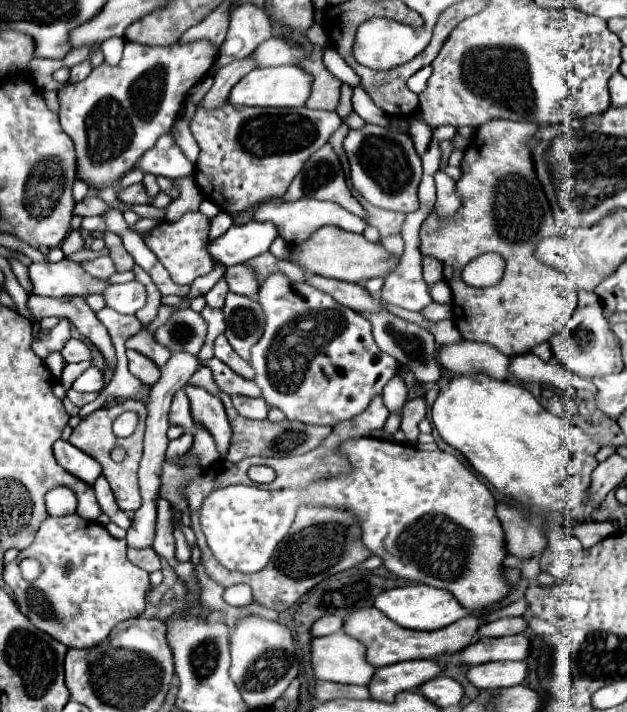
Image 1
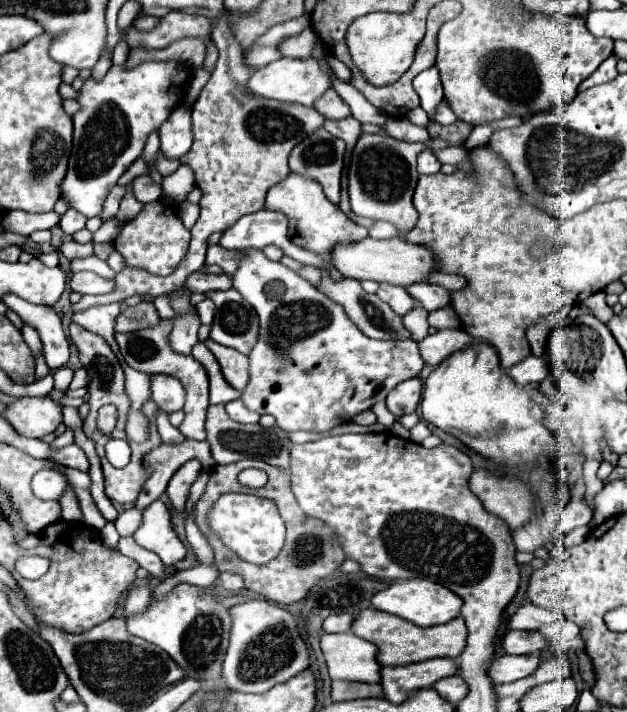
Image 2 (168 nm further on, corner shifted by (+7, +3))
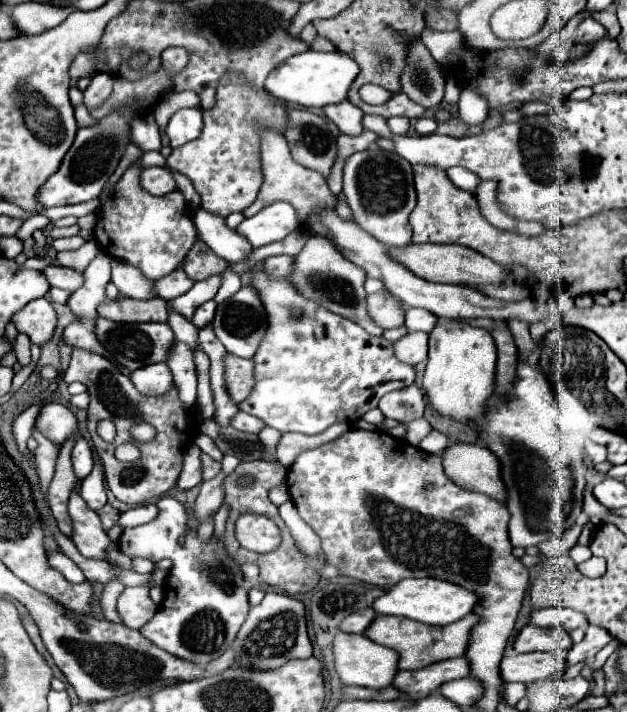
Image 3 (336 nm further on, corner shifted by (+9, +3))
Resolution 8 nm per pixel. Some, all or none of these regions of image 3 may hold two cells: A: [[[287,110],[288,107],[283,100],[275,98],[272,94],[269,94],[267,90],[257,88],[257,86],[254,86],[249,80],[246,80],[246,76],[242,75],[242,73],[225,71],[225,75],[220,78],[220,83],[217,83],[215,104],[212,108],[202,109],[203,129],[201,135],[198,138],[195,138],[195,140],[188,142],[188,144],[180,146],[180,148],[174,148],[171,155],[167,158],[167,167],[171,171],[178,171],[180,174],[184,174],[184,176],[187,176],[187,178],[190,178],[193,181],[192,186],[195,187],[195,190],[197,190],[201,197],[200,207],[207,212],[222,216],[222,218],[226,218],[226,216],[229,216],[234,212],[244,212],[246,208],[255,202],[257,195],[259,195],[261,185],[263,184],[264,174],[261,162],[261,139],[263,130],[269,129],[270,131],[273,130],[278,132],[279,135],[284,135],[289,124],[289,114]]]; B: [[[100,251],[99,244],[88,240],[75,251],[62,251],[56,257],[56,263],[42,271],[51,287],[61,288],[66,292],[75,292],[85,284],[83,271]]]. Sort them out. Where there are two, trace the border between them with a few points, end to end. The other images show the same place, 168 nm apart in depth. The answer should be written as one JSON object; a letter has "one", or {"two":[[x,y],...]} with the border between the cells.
{"A":"one","B":{"two":[[55,264],[57,263],[82,273]]}}

